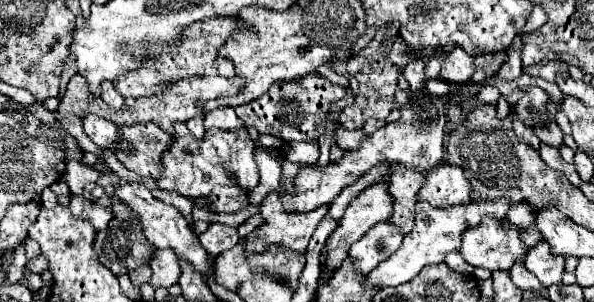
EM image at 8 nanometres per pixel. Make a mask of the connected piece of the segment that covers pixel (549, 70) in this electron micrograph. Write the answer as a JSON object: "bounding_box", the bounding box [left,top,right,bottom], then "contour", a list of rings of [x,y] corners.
{"bounding_box":[540,60,566,82],"contour":[[[556,60],[549,62],[547,65],[542,66],[540,70],[540,77],[549,82],[555,82],[555,77],[558,67],[563,67],[563,66],[566,67],[563,61]]]}

